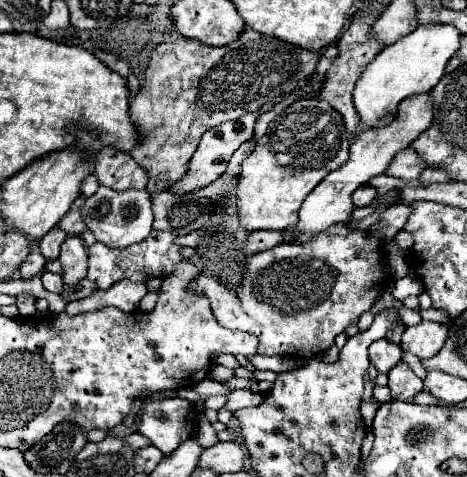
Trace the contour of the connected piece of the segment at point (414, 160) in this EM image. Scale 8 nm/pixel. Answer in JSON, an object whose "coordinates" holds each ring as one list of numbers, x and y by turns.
{"coordinates":[[402,149,400,153,396,153,396,157,392,159,392,163,388,165,388,169,384,171,390,177,398,177,404,181,414,181,418,179,420,171,426,169,426,163,418,157,418,153,414,153,414,149]]}

